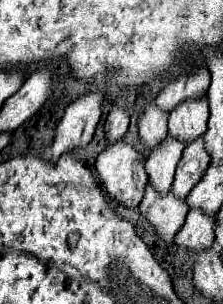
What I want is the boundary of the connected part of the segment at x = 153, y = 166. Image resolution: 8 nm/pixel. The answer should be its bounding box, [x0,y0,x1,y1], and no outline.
[146,135,184,193]

